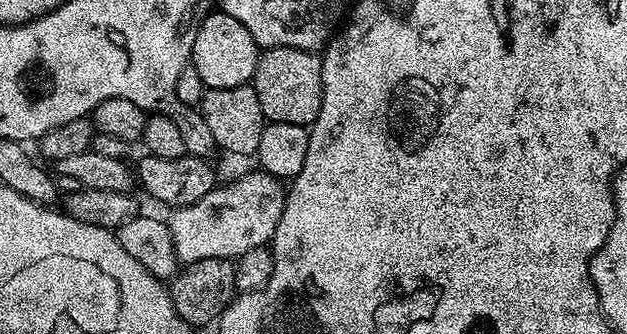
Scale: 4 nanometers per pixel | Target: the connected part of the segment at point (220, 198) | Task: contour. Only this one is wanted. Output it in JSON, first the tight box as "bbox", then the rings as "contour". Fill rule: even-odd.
{"bbox":[169,169,285,265],"contour":[[[254,169],[248,175],[235,179],[232,183],[216,185],[201,201],[193,201],[193,205],[174,208],[170,212],[169,226],[171,236],[175,242],[175,252],[179,257],[180,264],[188,265],[201,261],[203,258],[221,258],[232,261],[238,260],[240,255],[249,253],[249,249],[257,249],[270,244],[275,236],[277,221],[281,221],[285,187],[280,180],[267,174],[262,169]]]}

